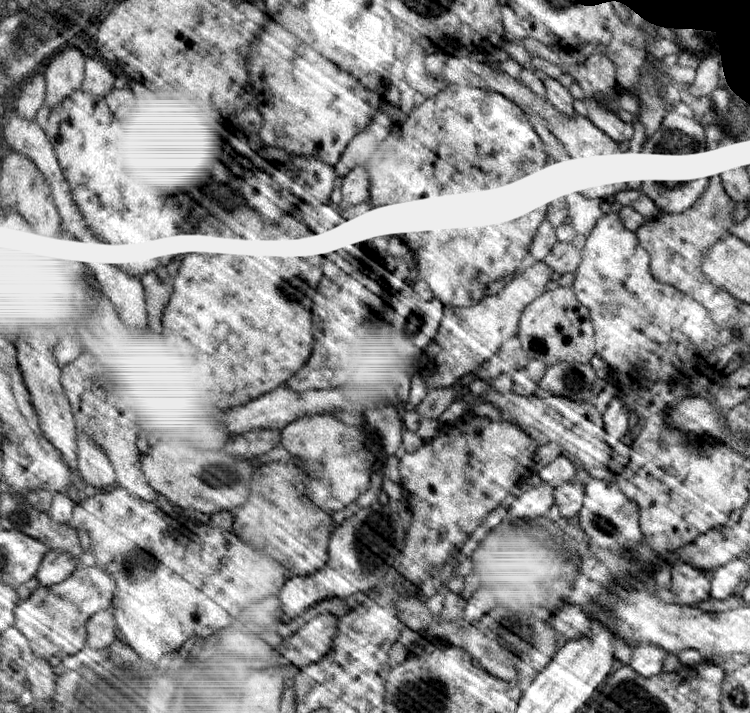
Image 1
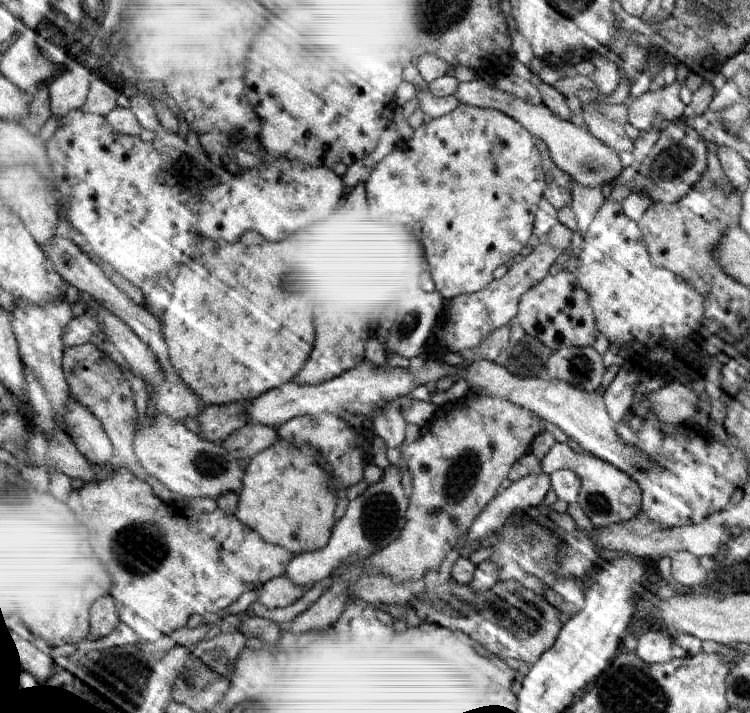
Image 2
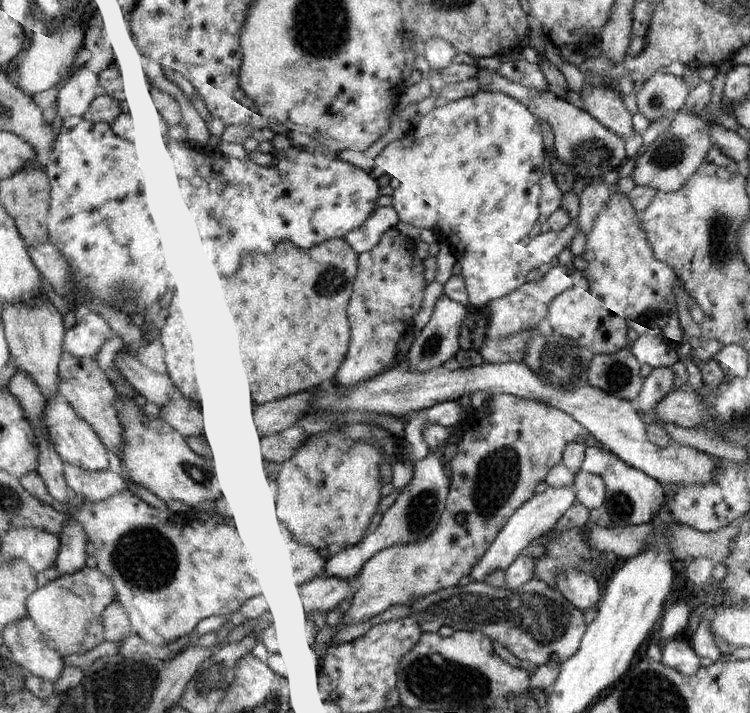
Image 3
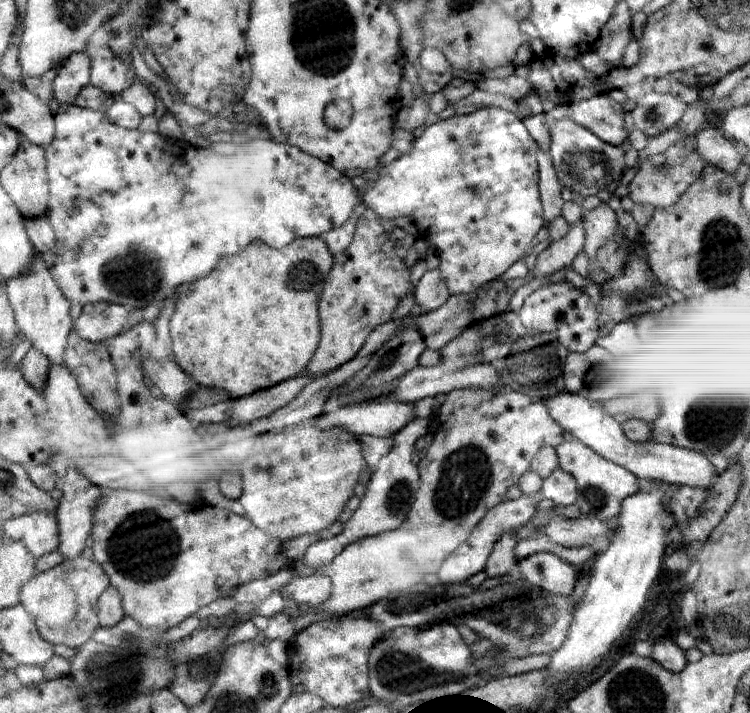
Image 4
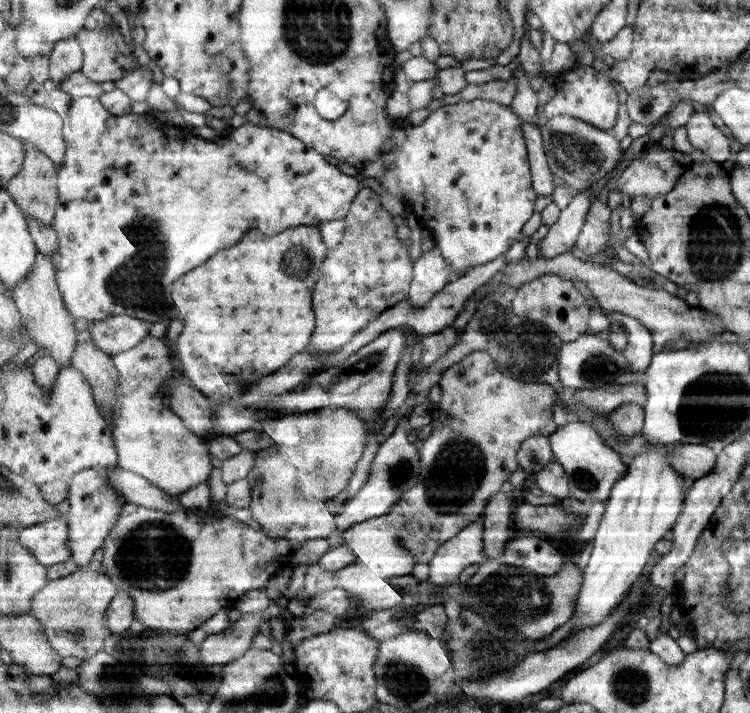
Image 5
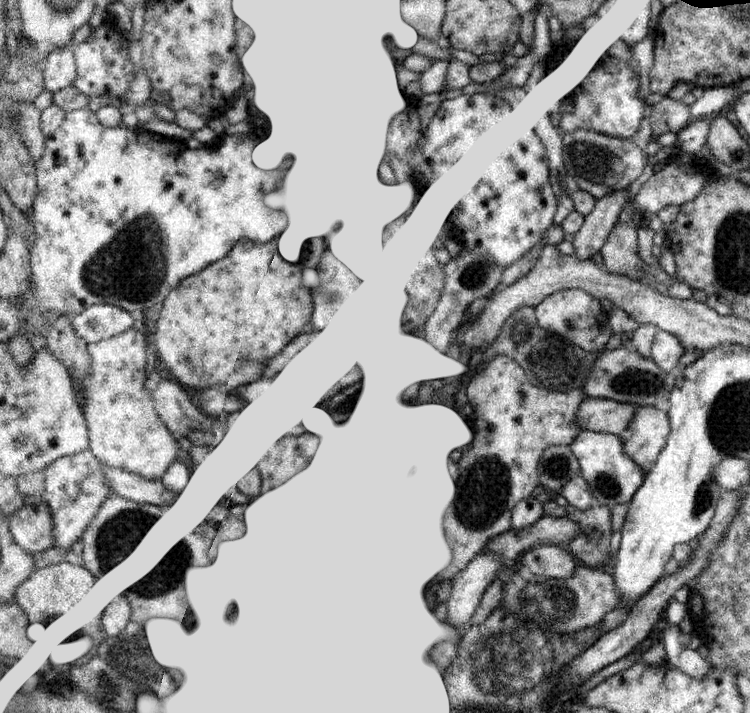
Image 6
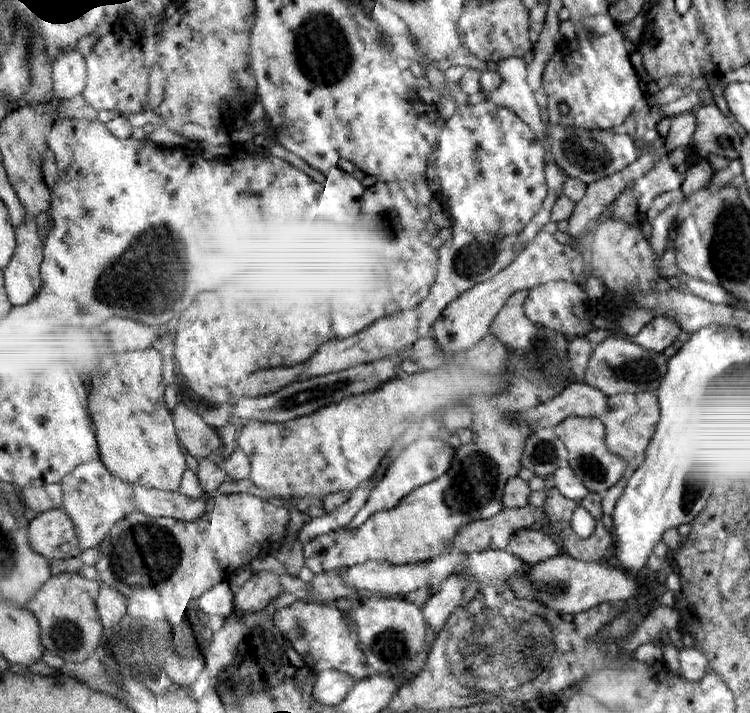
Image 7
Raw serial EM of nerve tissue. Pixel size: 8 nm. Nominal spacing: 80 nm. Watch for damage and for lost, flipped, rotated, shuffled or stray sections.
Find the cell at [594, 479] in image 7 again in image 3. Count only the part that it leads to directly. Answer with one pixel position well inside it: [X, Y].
[632, 499]

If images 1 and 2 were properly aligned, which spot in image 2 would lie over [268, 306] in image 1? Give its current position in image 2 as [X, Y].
[268, 302]

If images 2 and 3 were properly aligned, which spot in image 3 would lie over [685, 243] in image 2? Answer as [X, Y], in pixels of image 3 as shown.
[687, 230]

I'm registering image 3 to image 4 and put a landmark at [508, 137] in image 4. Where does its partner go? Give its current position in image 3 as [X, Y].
[513, 124]

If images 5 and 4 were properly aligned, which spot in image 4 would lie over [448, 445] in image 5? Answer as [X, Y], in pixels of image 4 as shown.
[456, 457]

